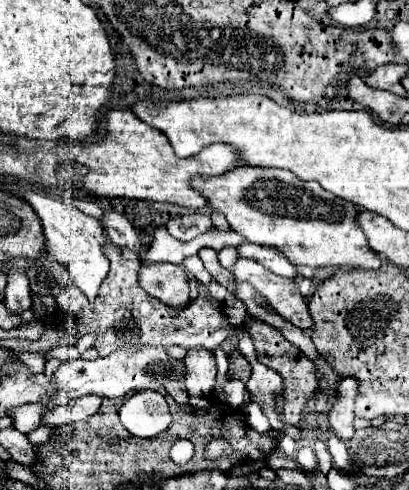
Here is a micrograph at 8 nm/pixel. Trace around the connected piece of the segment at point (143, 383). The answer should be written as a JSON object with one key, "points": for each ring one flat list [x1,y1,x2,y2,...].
{"points":[[143,345,137,351,115,351,107,357,97,357,95,361,85,359,73,359,63,363,55,375,53,381,57,383,57,393,53,401,57,405,67,405,69,401,81,397,81,395,103,395,103,397,125,397,133,391,143,389,159,389,163,379,181,379,185,375,183,361,175,359,171,361,167,355,167,349,155,347,155,345]]}

